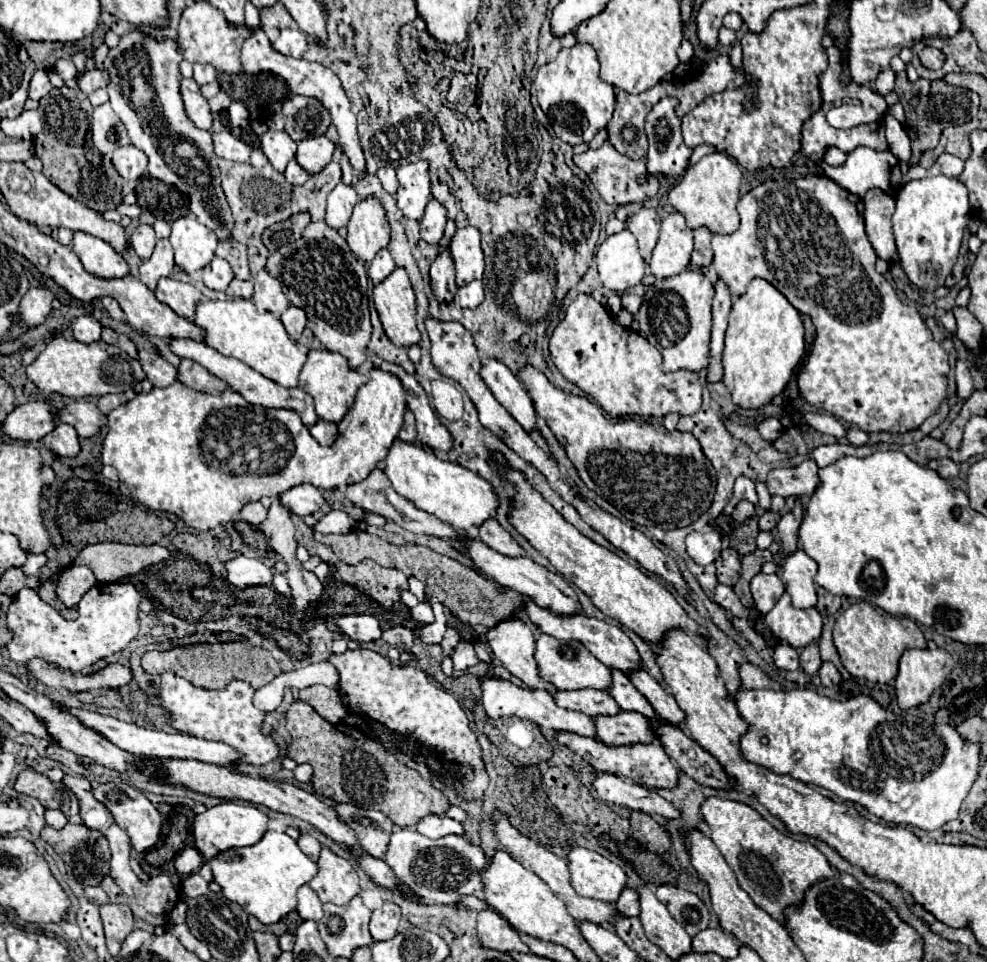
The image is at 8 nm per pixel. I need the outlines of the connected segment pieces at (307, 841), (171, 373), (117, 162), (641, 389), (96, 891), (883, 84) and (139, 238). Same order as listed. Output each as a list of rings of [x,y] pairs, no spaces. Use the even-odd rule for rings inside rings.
[[[300,835],[298,847],[300,847],[312,861],[318,861],[318,857],[320,857],[320,843],[318,843],[312,835]]]
[[[138,351],[138,361],[154,387],[168,387],[176,381],[176,367],[162,359],[158,353]]]
[[[126,145],[126,147],[118,147],[112,153],[112,163],[116,167],[116,171],[128,179],[128,181],[136,181],[146,173],[146,163],[148,157],[144,151],[136,149],[134,145]]]
[[[578,295],[576,301],[568,307],[566,317],[558,323],[558,327],[554,329],[550,337],[550,357],[556,369],[570,383],[578,385],[586,395],[590,395],[612,417],[626,417],[626,415],[664,417],[668,413],[692,415],[700,409],[700,403],[702,403],[702,385],[700,385],[698,373],[694,371],[664,373],[660,369],[660,351],[654,349],[636,331],[620,327],[614,321],[614,317],[592,295]]]
[[[86,887],[84,889],[84,897],[96,905],[104,905],[108,903],[108,895],[102,891],[102,887]]]
[[[884,71],[884,73],[880,73],[880,77],[876,79],[876,87],[874,87],[874,91],[878,93],[878,95],[888,95],[890,91],[894,91],[894,71]]]
[[[138,225],[134,229],[134,233],[130,235],[130,245],[134,249],[134,253],[146,261],[152,255],[152,249],[156,247],[156,235],[154,229],[150,225]]]

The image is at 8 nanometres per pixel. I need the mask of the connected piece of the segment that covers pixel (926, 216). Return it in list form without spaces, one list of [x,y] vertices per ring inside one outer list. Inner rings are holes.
[[[926,177],[908,181],[900,187],[896,195],[896,211],[892,215],[892,229],[900,265],[916,287],[934,291],[944,285],[956,263],[968,219],[968,189],[954,177]]]

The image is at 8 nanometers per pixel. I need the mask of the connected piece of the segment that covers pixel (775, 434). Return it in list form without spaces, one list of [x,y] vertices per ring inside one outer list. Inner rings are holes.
[[[768,417],[768,419],[764,419],[764,421],[760,423],[758,431],[760,431],[762,439],[766,439],[766,441],[770,441],[770,443],[772,443],[772,441],[776,441],[776,439],[782,435],[784,427],[782,427],[782,423],[780,423],[778,419],[774,419],[774,417]]]

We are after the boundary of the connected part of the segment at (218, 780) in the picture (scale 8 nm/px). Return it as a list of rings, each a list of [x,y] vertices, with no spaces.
[[[168,759],[168,765],[172,765],[172,781],[176,781],[176,785],[180,783],[182,787],[188,787],[188,789],[198,791],[198,793],[214,795],[214,797],[244,799],[244,801],[266,805],[266,807],[270,807],[274,811],[280,811],[280,813],[298,817],[302,821],[308,821],[318,831],[322,831],[324,835],[328,835],[330,839],[334,839],[336,843],[340,843],[344,847],[354,847],[354,849],[362,851],[360,843],[356,841],[356,833],[352,833],[352,829],[348,829],[348,825],[340,825],[340,821],[336,821],[336,813],[332,813],[332,809],[328,809],[328,803],[322,801],[322,799],[318,799],[316,795],[312,795],[312,793],[296,787],[296,785],[280,783],[280,781],[268,781],[268,779],[246,777],[246,775],[240,775],[240,773],[232,773],[226,767],[218,767],[218,765],[210,765],[210,763],[202,763],[202,761]]]

